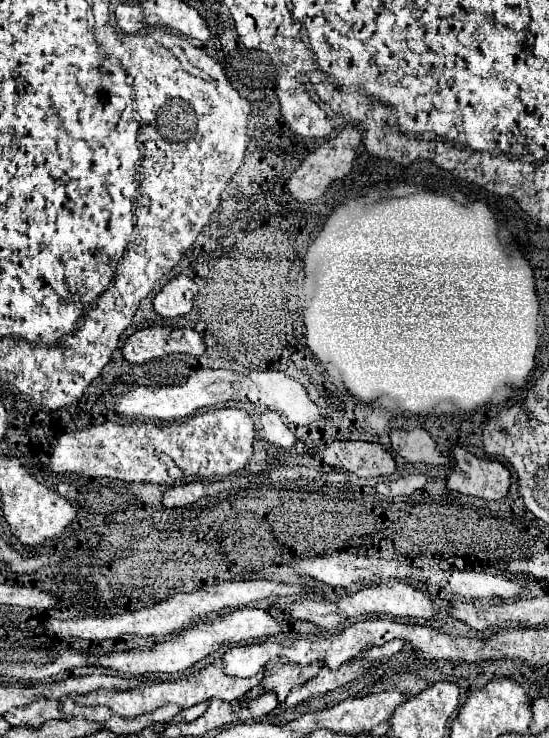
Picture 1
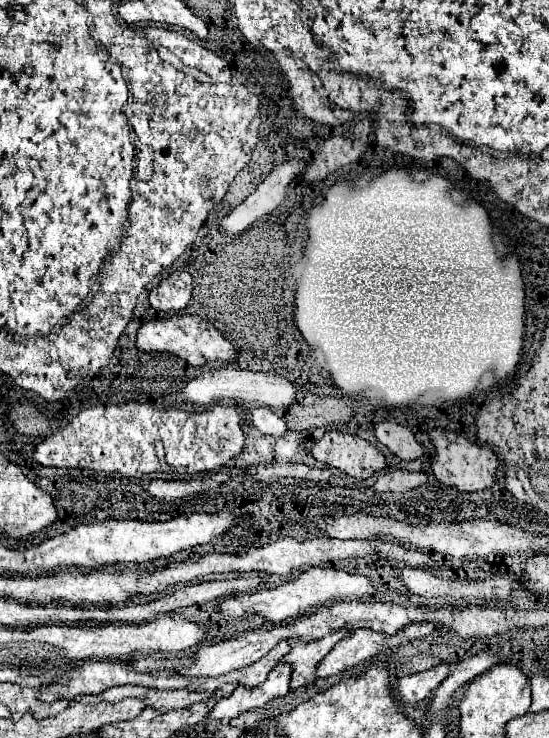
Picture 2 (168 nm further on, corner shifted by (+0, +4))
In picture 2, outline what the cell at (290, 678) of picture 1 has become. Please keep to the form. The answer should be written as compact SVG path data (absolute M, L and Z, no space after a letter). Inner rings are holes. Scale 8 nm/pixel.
M335 632L321 640L313 640L305 644L303 640L291 640L291 652L281 660L283 664L291 666L291 690L307 686L313 682L313 668L325 658L325 654L333 648L333 644L341 638L349 636L347 632Z

